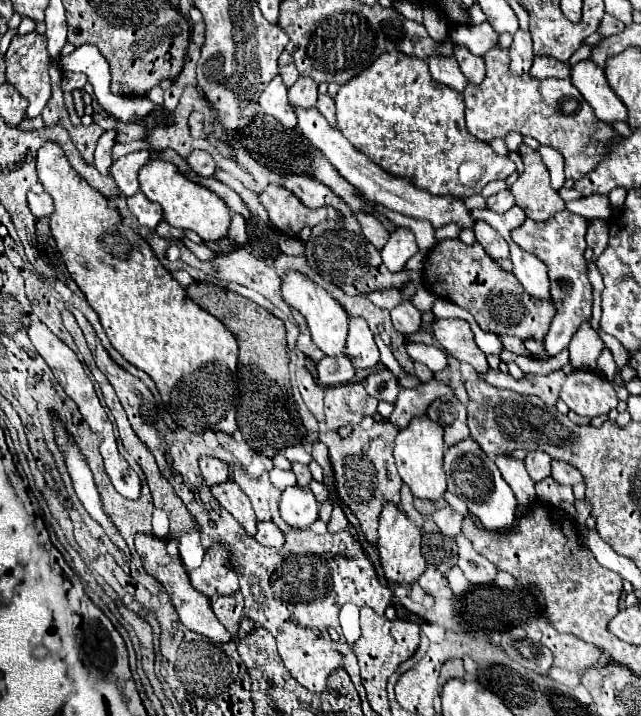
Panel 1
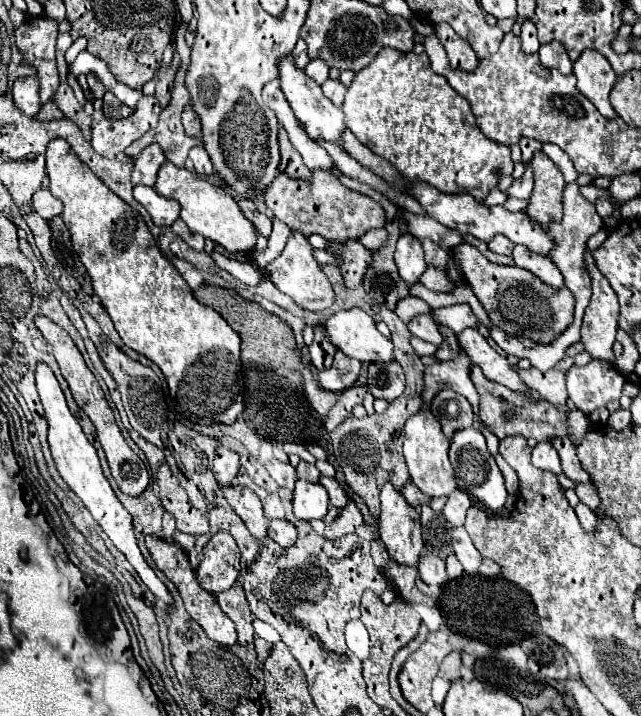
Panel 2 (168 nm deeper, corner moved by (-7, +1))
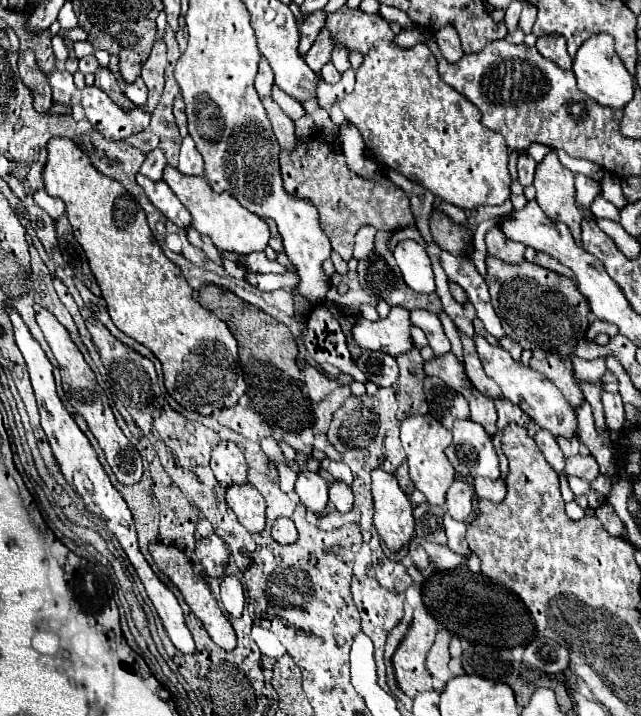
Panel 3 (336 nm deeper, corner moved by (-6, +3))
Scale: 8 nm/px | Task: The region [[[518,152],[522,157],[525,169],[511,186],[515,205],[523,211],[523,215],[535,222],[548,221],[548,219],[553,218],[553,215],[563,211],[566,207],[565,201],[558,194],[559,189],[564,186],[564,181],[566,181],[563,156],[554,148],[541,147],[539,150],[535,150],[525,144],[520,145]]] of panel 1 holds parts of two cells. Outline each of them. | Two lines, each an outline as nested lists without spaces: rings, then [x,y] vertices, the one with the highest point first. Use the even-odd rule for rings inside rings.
[[[523,144],[518,152],[525,169],[511,186],[515,205],[523,211],[523,215],[535,222],[548,221],[553,215],[563,211],[566,207],[565,201],[551,187],[551,177],[539,150]]]
[[[549,147],[539,148],[539,153],[551,177],[551,187],[559,191],[564,186],[564,181],[566,181],[564,172],[565,163],[562,154],[554,148]]]

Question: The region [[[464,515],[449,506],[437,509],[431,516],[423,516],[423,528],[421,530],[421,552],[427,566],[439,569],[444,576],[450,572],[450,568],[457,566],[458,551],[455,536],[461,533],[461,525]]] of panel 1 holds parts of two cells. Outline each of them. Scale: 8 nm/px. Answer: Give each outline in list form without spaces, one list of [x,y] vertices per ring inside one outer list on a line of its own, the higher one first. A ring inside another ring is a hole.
[[[447,506],[434,511],[431,518],[436,522],[436,526],[441,534],[455,538],[455,536],[461,533],[460,529],[465,516]]]
[[[423,516],[421,552],[427,566],[436,567],[444,576],[450,572],[451,567],[457,566],[458,551],[455,538],[441,534],[431,516]]]

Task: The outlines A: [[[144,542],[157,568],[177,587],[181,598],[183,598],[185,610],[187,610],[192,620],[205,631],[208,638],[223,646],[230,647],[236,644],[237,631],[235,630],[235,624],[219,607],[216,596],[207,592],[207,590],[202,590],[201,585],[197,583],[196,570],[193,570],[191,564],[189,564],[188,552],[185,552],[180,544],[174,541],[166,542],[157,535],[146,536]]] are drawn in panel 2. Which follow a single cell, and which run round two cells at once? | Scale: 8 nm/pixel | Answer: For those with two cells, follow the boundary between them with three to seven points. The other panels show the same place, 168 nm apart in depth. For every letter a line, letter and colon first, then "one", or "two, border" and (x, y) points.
A: one

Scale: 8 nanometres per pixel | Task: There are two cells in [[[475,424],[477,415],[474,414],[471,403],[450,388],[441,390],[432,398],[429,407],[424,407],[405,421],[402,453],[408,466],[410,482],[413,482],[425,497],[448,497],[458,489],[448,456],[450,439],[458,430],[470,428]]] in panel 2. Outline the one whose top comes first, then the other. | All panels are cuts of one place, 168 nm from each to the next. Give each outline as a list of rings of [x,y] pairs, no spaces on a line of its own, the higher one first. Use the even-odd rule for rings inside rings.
[[[446,388],[437,393],[429,405],[431,413],[439,420],[443,433],[451,439],[455,432],[477,424],[477,415],[471,403],[462,394]]]
[[[424,407],[405,421],[402,453],[408,466],[410,482],[413,482],[425,497],[448,497],[458,489],[448,456],[449,447],[450,439],[443,433],[439,420],[429,407]]]

